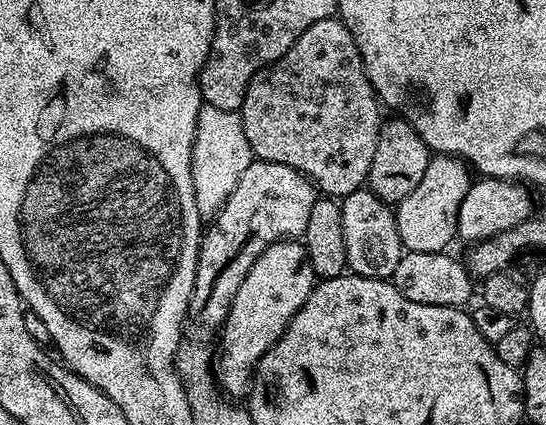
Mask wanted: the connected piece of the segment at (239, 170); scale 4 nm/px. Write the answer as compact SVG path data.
M210 104L201 107L197 118L197 137L191 154L191 170L197 206L202 217L216 217L218 210L227 202L231 190L235 190L239 174L243 174L243 170L247 170L254 159L247 134L243 134L243 122L237 112L215 110L215 106Z

